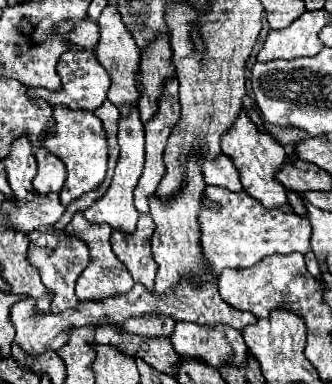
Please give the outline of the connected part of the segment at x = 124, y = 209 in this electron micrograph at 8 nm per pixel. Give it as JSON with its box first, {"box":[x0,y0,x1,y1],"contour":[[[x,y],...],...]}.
{"box":[83,113,145,235],"contour":[[[139,113],[135,115],[129,115],[127,119],[119,119],[119,147],[121,147],[121,155],[119,155],[119,161],[117,161],[117,167],[115,167],[115,175],[113,175],[113,181],[111,181],[111,187],[107,189],[107,193],[95,203],[91,205],[83,215],[89,223],[97,223],[97,225],[111,225],[113,231],[119,231],[123,235],[129,235],[135,231],[135,225],[137,225],[137,219],[139,219],[139,213],[135,211],[133,207],[133,191],[139,183],[139,175],[143,173],[143,163],[145,163],[145,151],[143,151],[143,145],[145,145],[145,137],[143,137],[143,125],[139,121]]]}

